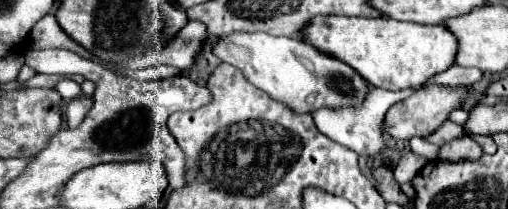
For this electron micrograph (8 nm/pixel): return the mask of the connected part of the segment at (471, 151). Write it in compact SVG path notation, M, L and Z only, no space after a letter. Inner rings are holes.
M461 135L459 139L451 139L449 143L441 145L437 159L441 161L459 161L459 159L479 159L481 147L467 135Z

